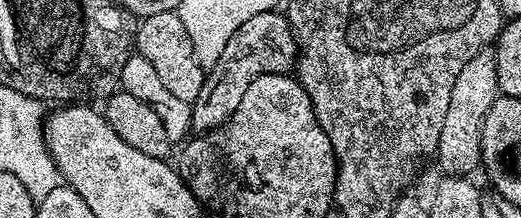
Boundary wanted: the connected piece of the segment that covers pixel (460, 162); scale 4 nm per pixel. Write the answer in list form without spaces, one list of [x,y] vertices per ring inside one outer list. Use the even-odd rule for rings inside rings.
[[[493,49],[481,50],[464,68],[460,68],[460,76],[456,76],[456,84],[452,84],[452,97],[448,100],[448,112],[444,115],[444,124],[440,127],[440,140],[436,151],[438,166],[446,176],[466,176],[469,170],[478,170],[482,161],[482,129],[484,116],[488,116],[488,108],[500,96],[498,77],[496,76],[496,60]]]

